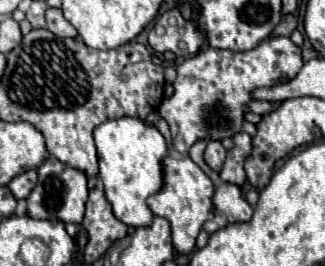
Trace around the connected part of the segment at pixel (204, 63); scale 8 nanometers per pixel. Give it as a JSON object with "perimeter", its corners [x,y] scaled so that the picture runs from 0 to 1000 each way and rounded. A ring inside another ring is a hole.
{"perimeter":[[[840,139],[840,147],[815,147],[803,154],[791,177],[766,184],[766,192],[698,192],[698,184],[631,184],[618,199],[606,199],[600,214],[563,229],[545,252],[545,297],[532,312],[538,350],[526,372],[508,372],[489,402],[489,432],[520,462],[526,477],[526,508],[532,508],[532,553],[551,575],[575,575],[582,553],[606,530],[606,523],[692,523],[692,515],[717,515],[723,500],[742,492],[742,462],[748,462],[748,432],[754,432],[754,395],[772,380],[772,342],[809,320],[858,320],[877,312],[889,297],[902,297],[920,259],[932,252],[932,207],[926,207],[926,177],[908,169],[889,139]]]}

